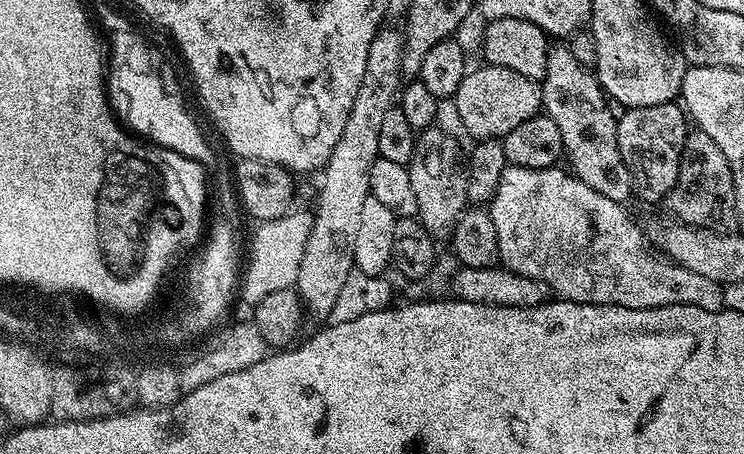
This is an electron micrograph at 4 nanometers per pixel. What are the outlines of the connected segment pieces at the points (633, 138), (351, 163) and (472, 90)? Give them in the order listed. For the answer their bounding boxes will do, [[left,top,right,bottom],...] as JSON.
[[616,103,690,201],[294,27,404,318],[452,63,543,139]]

